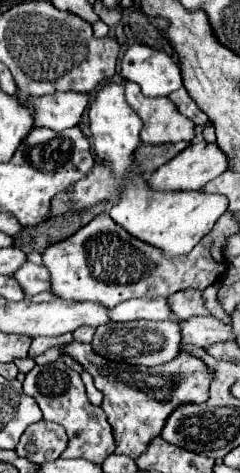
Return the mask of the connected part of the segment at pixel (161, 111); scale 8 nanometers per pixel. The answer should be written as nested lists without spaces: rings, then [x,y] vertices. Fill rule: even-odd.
[[[128,80],[124,82],[124,90],[128,104],[144,122],[140,132],[144,144],[166,144],[180,140],[190,142],[194,138],[194,122],[182,116],[170,98],[148,98],[140,92],[138,84]]]

